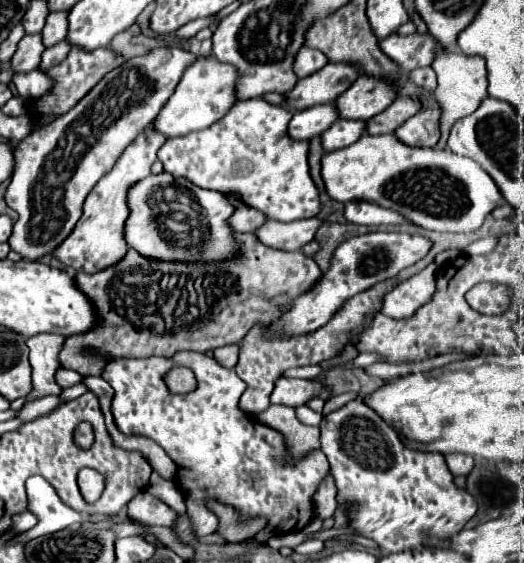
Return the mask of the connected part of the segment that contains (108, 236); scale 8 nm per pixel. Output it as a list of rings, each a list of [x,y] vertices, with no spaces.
[[[145,129],[145,133],[141,133],[125,149],[125,153],[119,157],[115,167],[91,189],[91,193],[85,199],[81,219],[77,221],[77,225],[69,233],[69,237],[59,245],[59,249],[55,249],[55,253],[51,253],[53,257],[57,257],[67,269],[71,267],[75,273],[81,273],[81,271],[97,273],[97,271],[107,269],[109,265],[115,265],[117,261],[121,261],[127,255],[129,247],[123,239],[123,223],[129,215],[127,189],[151,173],[151,165],[157,159],[157,151],[163,143],[165,143],[163,135],[159,135],[153,129]]]

